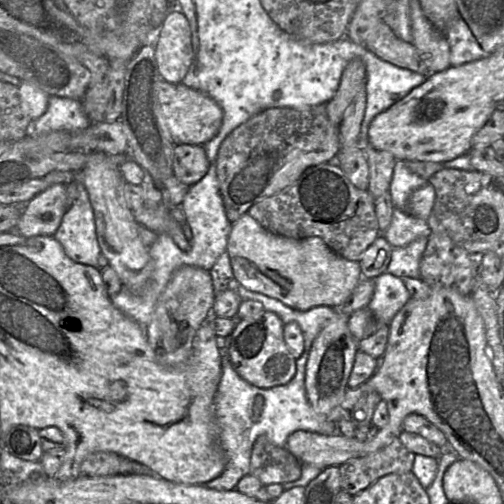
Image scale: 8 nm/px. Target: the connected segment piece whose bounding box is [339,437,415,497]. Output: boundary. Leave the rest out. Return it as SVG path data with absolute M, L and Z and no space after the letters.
M397 437L374 453L341 464L341 489L354 497L385 475L412 471L414 459L415 454Z

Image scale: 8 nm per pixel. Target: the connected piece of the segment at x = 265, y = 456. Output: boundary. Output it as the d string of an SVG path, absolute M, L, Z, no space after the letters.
M265 436L254 443L250 460L250 473L265 486L298 480L302 474L301 463L285 448L272 444Z

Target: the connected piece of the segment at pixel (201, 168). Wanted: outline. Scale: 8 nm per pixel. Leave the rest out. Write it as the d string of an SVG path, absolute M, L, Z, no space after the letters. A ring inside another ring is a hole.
M179 144L173 150L174 175L192 187L206 175L210 166L203 145Z

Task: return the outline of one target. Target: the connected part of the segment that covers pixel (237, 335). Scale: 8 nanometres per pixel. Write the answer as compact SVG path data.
M271 311L237 321L229 339L229 359L241 378L259 388L287 384L295 375L296 359L292 357L283 335L284 323Z

